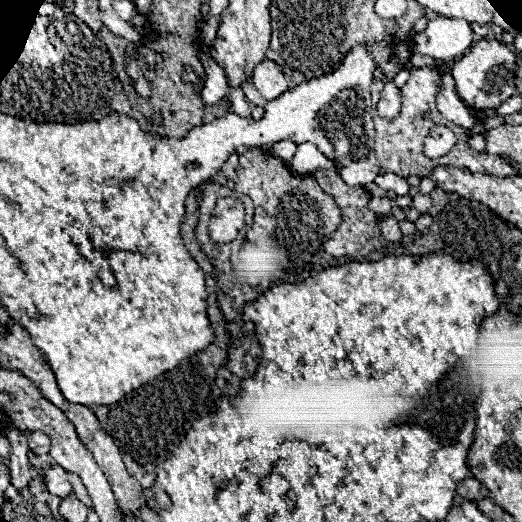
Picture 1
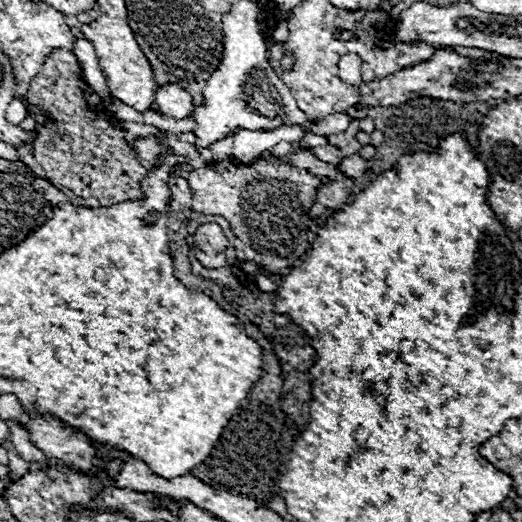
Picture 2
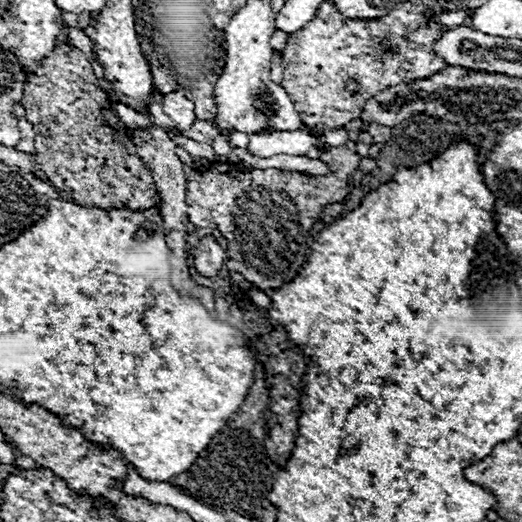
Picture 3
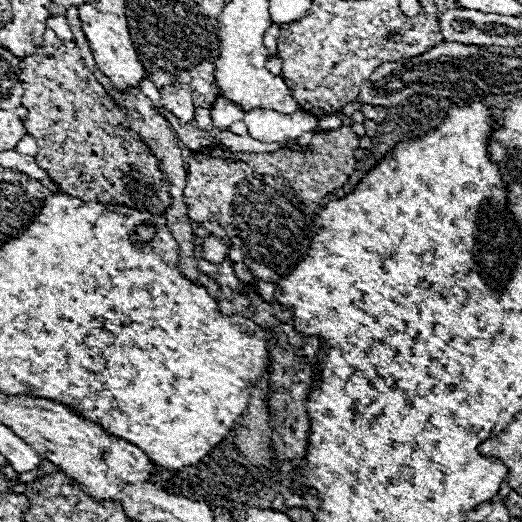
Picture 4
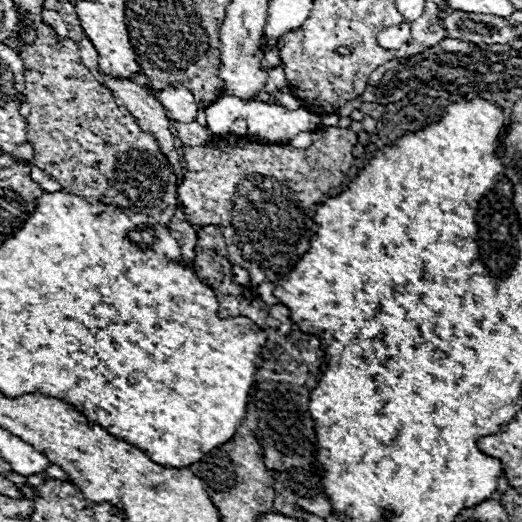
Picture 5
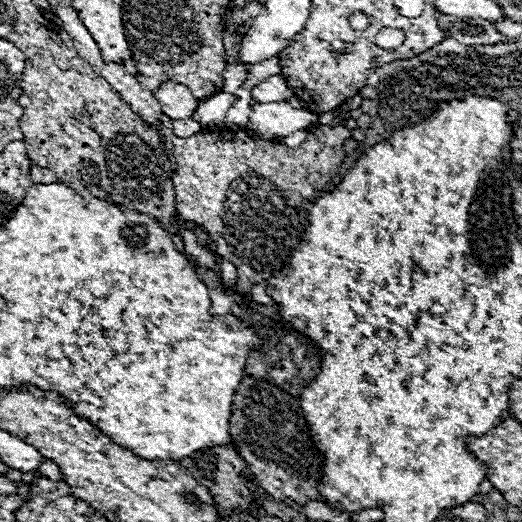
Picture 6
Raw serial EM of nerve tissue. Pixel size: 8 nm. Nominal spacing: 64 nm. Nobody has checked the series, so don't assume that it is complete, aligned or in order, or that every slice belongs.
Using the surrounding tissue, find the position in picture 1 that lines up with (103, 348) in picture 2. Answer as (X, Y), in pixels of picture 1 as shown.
(81, 253)

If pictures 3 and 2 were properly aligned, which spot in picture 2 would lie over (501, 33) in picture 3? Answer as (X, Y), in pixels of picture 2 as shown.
(494, 9)

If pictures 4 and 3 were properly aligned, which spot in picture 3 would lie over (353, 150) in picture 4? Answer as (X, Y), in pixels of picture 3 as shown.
(353, 167)

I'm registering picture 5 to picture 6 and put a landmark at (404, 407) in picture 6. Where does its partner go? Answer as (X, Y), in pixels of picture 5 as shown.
(416, 405)

